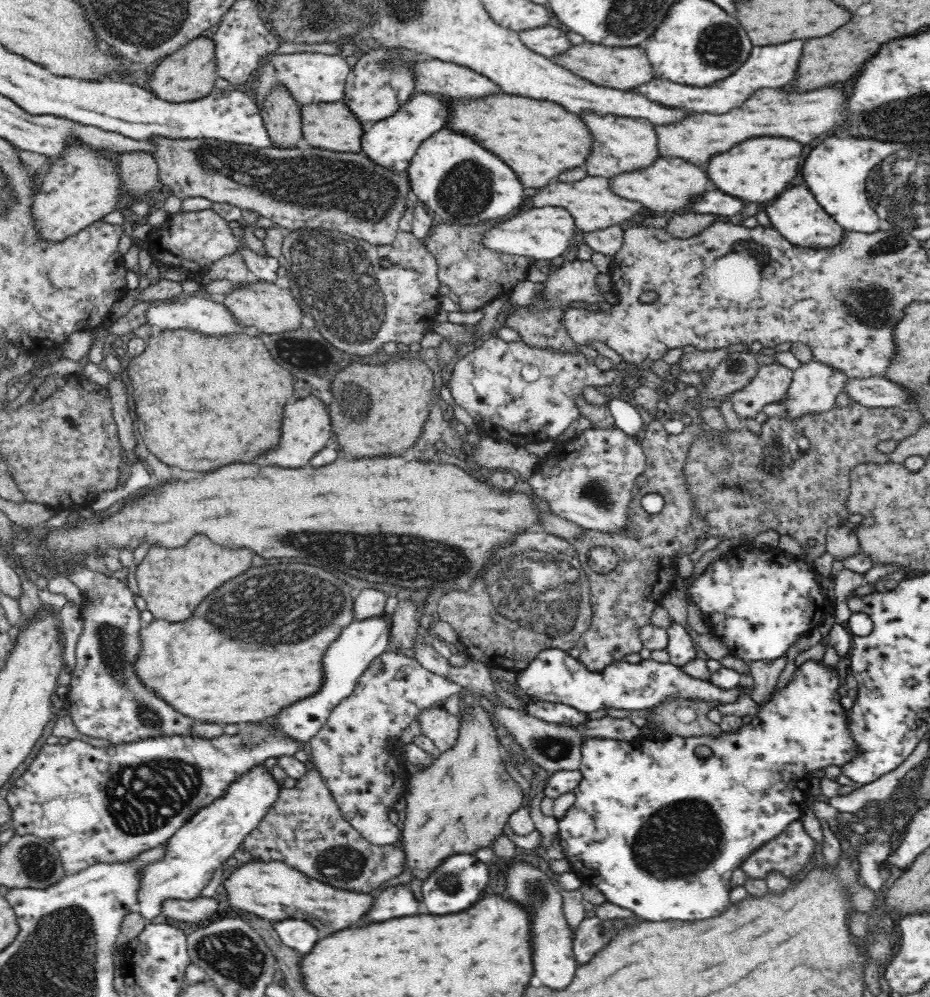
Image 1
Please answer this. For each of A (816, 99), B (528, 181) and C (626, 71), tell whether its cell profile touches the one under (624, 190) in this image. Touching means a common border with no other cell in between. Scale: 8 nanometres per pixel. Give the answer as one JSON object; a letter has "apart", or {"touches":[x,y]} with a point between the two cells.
{"A":{"touches":[684,160]},"B":"apart","C":"apart"}

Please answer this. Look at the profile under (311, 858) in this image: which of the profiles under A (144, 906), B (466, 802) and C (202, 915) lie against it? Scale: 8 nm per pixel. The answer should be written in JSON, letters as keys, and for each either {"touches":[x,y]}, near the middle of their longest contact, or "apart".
{"A":{"touches":[259,821]},"B":{"touches":[405,855]},"C":"apart"}

